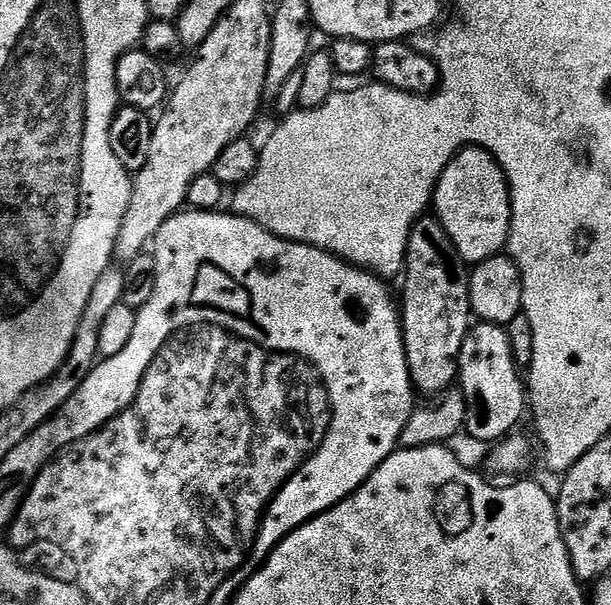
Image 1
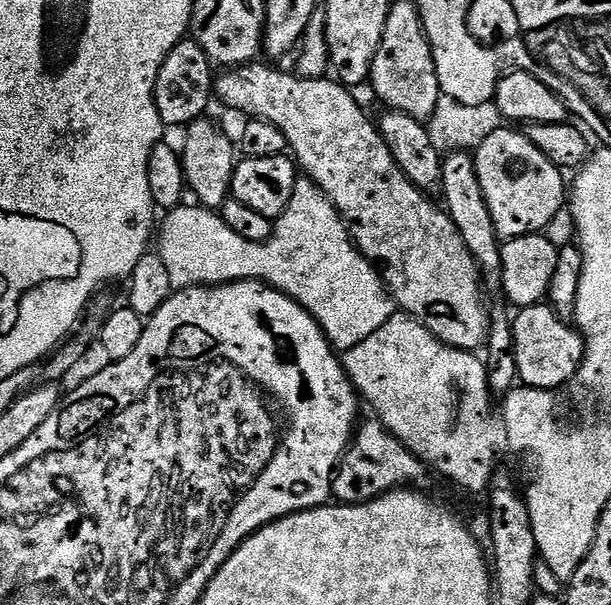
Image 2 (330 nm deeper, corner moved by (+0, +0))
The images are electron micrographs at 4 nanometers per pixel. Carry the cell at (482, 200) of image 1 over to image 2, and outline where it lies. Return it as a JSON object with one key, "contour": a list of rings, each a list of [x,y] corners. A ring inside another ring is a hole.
{"contour":[[[501,126],[474,149],[474,159],[478,182],[501,241],[543,233],[544,227],[559,214],[560,207],[563,204],[565,207],[565,173],[523,131]]]}

